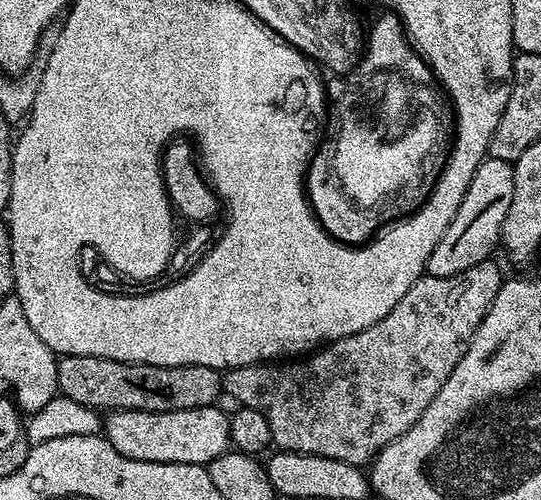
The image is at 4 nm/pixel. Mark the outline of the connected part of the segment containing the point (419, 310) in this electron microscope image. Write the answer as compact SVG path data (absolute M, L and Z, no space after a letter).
M494 259L481 261L476 263L476 267L468 267L468 271L460 271L456 275L447 277L422 276L416 283L412 283L412 287L408 287L404 299L400 299L400 303L396 303L396 307L392 307L392 311L388 311L388 315L384 315L384 319L380 319L380 323L372 323L372 327L364 327L364 331L356 331L356 335L348 335L339 341L329 342L301 359L286 359L281 363L259 363L227 369L222 379L225 396L235 397L243 409L260 411L260 415L264 415L264 419L268 419L268 427L272 427L272 439L279 450L288 453L311 453L328 459L340 459L344 463L352 463L359 467L365 466L374 460L374 456L388 442L404 435L404 431L411 429L416 423L416 419L420 419L420 415L424 415L424 407L428 407L428 403L432 403L432 399L436 399L436 391L440 391L440 387L444 387L448 375L452 375L456 363L460 363L464 351L468 351L472 335L476 335L492 299L496 299L504 280L504 274L498 270L496 261Z

